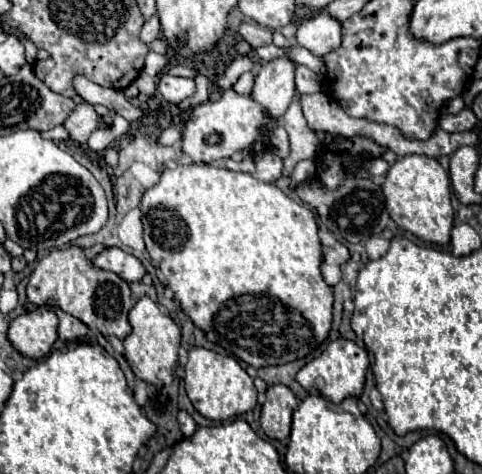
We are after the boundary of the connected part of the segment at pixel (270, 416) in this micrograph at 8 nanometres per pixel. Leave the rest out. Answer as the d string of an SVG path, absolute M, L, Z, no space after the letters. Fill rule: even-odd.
M269 385L267 399L261 409L261 427L269 439L277 439L285 443L291 431L291 415L297 407L297 399L293 391L285 385Z

